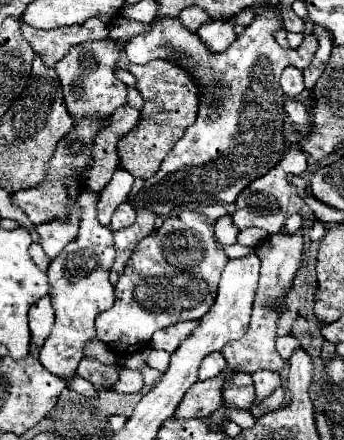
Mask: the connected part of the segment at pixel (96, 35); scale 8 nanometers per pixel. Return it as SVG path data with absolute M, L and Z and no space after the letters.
M90 19L82 25L64 25L58 29L36 29L24 23L22 35L48 65L54 65L74 45L80 45L88 39L106 39L108 25L104 25L100 19Z

